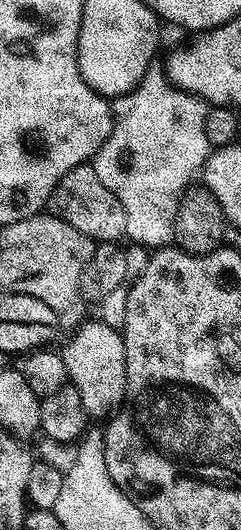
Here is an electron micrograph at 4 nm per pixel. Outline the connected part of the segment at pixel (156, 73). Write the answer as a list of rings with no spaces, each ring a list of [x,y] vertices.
[[[163,66],[149,67],[142,81],[133,91],[119,96],[112,103],[112,132],[98,149],[90,166],[96,170],[102,185],[110,189],[122,201],[126,209],[126,236],[147,249],[169,246],[175,240],[174,221],[178,213],[178,201],[182,193],[201,174],[208,160],[210,146],[207,135],[209,104],[197,95],[191,95],[181,87],[176,87]]]

